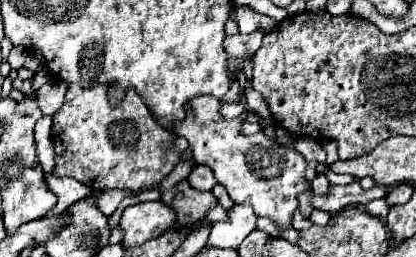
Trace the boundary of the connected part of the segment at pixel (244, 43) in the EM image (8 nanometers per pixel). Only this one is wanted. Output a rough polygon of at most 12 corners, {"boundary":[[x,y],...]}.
{"boundary":[[265,31],[225,37],[225,49],[231,57],[231,79],[247,55],[259,49]]}

